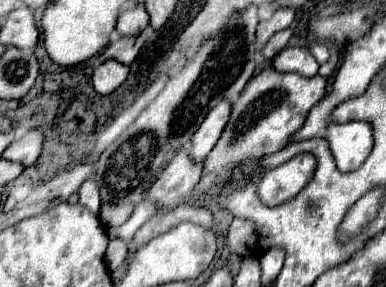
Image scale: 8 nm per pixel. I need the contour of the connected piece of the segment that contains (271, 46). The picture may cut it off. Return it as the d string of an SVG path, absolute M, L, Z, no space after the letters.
M286 28L284 32L278 32L276 36L272 36L272 38L266 42L266 46L262 48L262 56L264 56L266 60L274 58L274 56L288 44L290 36L292 36L292 28Z

